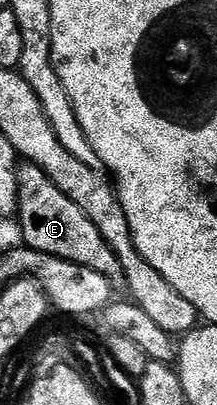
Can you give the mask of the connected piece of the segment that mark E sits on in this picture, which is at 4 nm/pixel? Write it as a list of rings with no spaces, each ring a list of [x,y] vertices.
[[[23,162],[17,168],[19,183],[19,209],[16,214],[18,229],[23,233],[24,245],[32,251],[46,253],[56,259],[94,269],[102,273],[115,288],[126,285],[121,262],[102,237],[96,225],[86,217],[82,209],[66,197],[42,170],[32,163]]]

